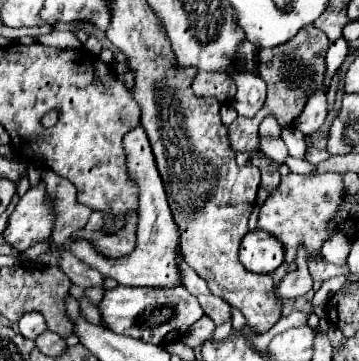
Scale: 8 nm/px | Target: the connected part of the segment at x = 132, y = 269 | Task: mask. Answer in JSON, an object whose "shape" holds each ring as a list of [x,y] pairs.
{"shape":[[[142,126],[134,128],[134,132],[128,132],[124,138],[124,150],[128,154],[128,170],[134,182],[138,182],[140,188],[140,210],[138,210],[138,224],[136,232],[136,248],[122,258],[102,258],[90,242],[68,242],[70,250],[82,258],[88,266],[94,266],[98,272],[102,272],[108,278],[114,278],[118,284],[126,286],[150,286],[150,288],[162,288],[162,286],[182,286],[182,274],[178,270],[178,248],[180,248],[180,234],[174,226],[172,212],[166,202],[166,192],[160,180],[160,174],[154,166],[154,156],[146,138],[146,132]]]}

